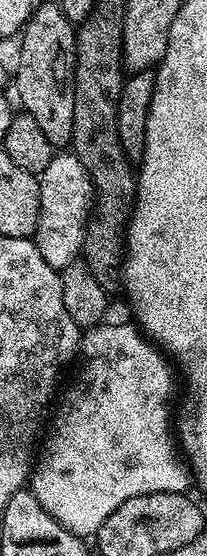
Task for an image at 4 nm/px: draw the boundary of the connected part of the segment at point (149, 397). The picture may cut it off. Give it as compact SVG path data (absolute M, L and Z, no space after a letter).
M102 321L96 327L88 328L82 334L79 348L81 368L78 369L77 376L70 381L69 388L66 389L65 396L61 399L61 404L59 404L60 399L56 404L56 407L58 406L57 416L53 419L53 428L49 431L49 440L46 441L45 448L42 451L40 448L35 459L35 470L31 475L31 490L34 497L39 501L39 505L43 505L43 509L47 509L47 513L51 513L51 517L55 517L55 521L59 521L59 525L63 525L72 535L82 537L96 536L97 530L103 525L103 521L107 521L107 517L111 517L111 513L115 513L115 509L119 509L119 505L123 505L123 501L131 501L131 497L150 495L151 493L185 493L190 490L188 488L189 483L191 487L191 471L179 454L178 444L175 442L175 431L173 435L173 411L169 408L173 403L174 368L172 366L169 368L165 364L167 362L166 356L146 338L140 327L132 322L129 322L130 324L109 322Z

